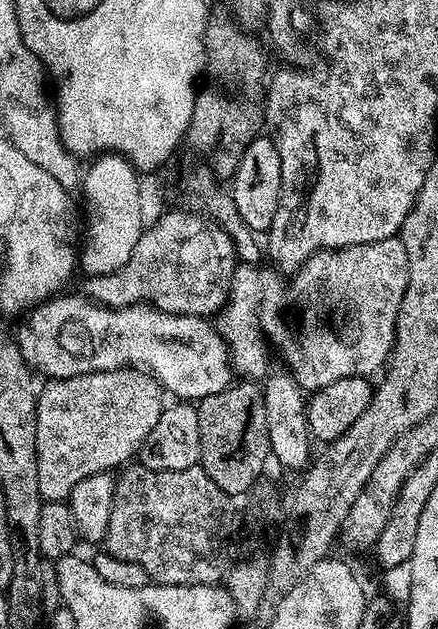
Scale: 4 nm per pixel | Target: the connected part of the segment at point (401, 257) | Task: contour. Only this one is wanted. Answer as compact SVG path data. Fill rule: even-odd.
M393 237L393 238L386 238L383 241L375 241L375 242L370 242L368 245L349 245L349 246L342 246L342 247L332 247L332 248L324 248L322 250L319 250L318 252L311 254L310 257L306 259L306 261L299 267L297 268L296 272L292 275L292 282L291 284L286 284L286 282L281 278L283 277L282 275L276 274L276 271L274 269L269 270L265 266L255 266L259 264L252 264L249 262L243 262L240 263L237 267L234 273L232 274L231 277L231 290L228 294L228 299L226 305L223 307L219 320L221 320L221 324L219 323L219 330L220 333L223 335L227 345L228 349L231 355L231 360L232 363L235 364L236 366L241 369L245 370L249 367L257 368L261 365L264 364L265 362L265 338L266 340L279 352L282 360L285 362L286 366L284 366L287 370L288 373L291 375L291 377L294 379L296 383L305 392L314 392L319 390L322 387L328 387L329 384L333 384L334 381L336 380L341 380L341 379L347 379L347 378L355 378L355 377L370 377L371 373L375 372L378 373L385 365L387 359L390 357L392 350L394 350L394 345L395 345L395 336L396 336L396 320L397 316L399 315L400 312L400 304L401 300L404 299L404 294L405 294L405 288L408 287L408 278L409 278L409 272L408 272L408 252L407 249L405 248L402 239L399 237Z

